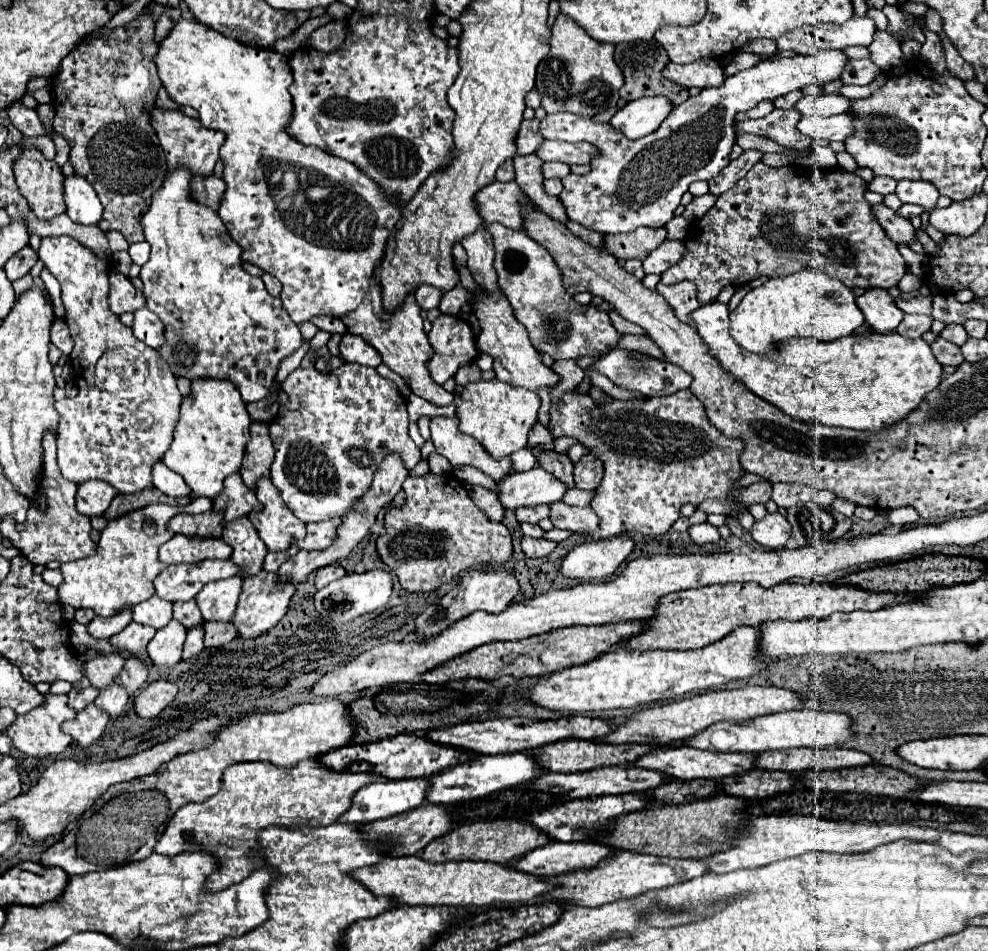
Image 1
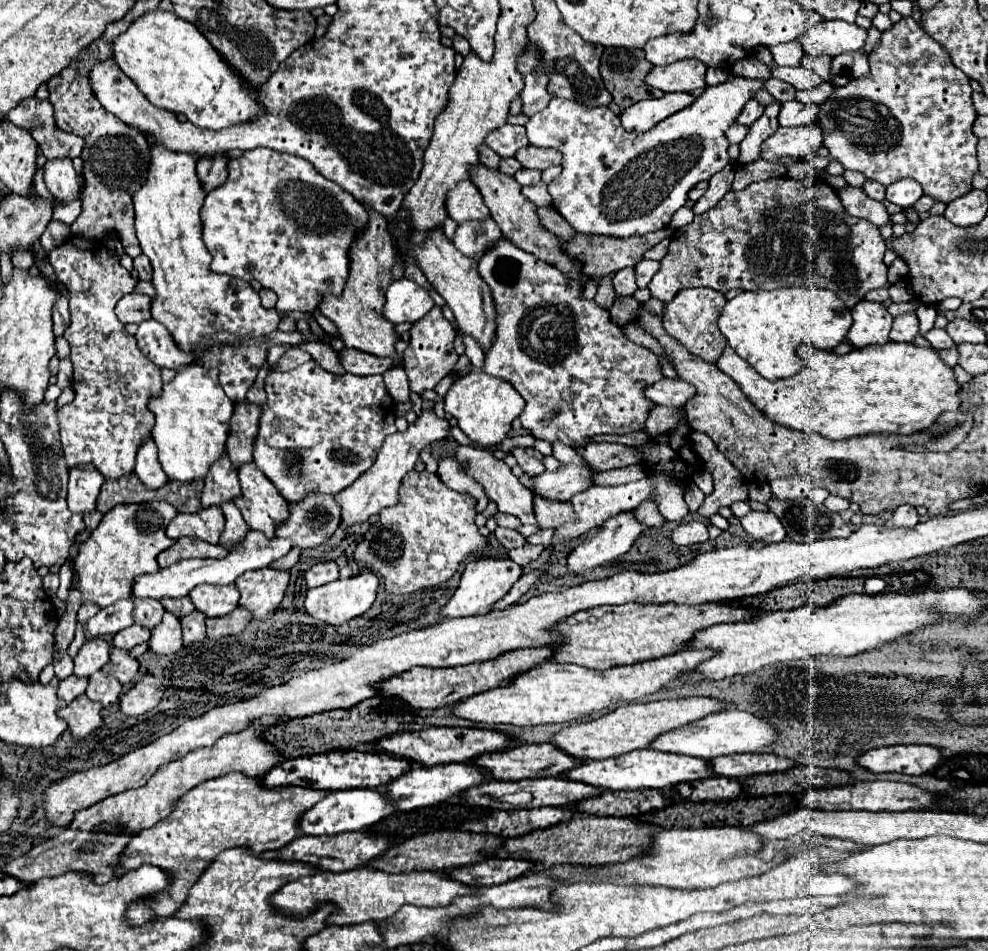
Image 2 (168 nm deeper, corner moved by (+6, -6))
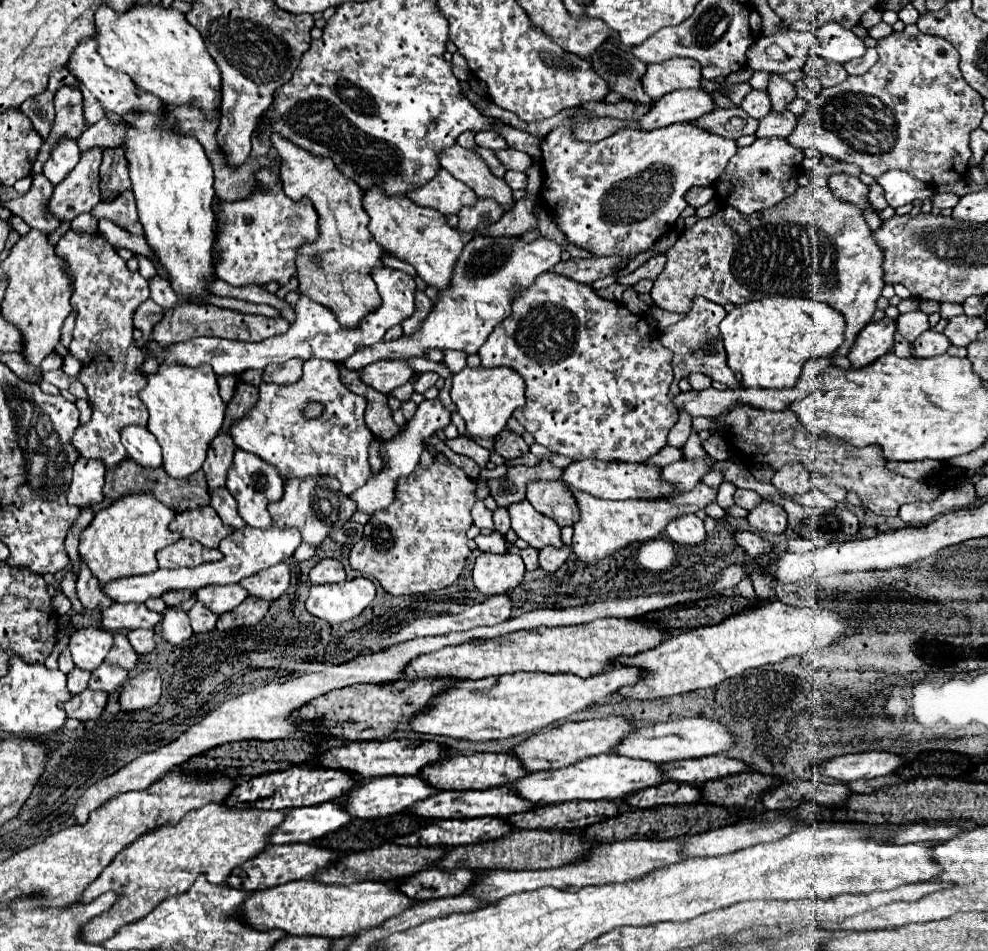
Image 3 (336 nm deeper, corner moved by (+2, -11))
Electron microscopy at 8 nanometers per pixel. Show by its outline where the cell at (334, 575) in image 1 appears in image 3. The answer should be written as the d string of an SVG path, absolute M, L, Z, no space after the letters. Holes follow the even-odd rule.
M322 559L312 571L310 571L310 583L340 583L344 581L344 567L338 559Z

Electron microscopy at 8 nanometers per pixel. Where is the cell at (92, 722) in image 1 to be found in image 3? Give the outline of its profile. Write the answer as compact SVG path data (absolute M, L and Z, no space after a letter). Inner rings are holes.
M82 691L74 695L68 703L64 703L64 711L68 717L74 717L78 721L94 721L102 715L106 707L106 693L104 691Z

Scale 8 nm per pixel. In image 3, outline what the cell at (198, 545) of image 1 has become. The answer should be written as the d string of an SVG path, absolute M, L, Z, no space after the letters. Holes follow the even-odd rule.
M178 539L174 545L164 547L156 555L162 569L180 569L180 567L196 567L208 561L222 559L218 549L206 549L194 539Z

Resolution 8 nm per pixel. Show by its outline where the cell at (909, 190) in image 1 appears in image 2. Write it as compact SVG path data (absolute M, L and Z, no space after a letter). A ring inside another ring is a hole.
M902 178L886 188L886 200L890 200L892 204L898 204L902 208L912 206L922 194L924 194L922 186L910 178Z

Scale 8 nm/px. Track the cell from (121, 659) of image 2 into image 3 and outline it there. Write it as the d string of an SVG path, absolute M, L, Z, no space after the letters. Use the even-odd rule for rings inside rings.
M114 633L114 647L106 655L106 663L120 665L124 669L132 669L138 661L138 655L134 647L130 647L130 641L126 639L126 633Z

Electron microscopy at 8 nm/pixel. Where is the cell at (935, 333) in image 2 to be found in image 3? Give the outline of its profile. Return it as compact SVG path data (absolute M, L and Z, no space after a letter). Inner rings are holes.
M928 329L922 337L918 337L912 343L912 357L920 357L920 359L936 357L936 355L946 353L948 347L950 347L950 341L946 339L944 333L936 333Z

